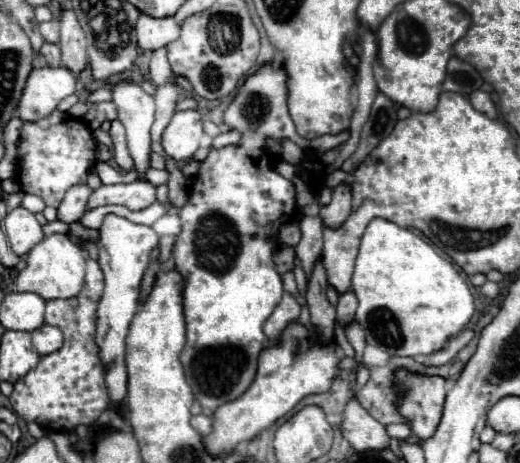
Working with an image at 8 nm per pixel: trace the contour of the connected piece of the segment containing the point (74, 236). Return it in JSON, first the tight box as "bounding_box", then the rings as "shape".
{"bounding_box":[71,222,99,242],"shape":[[[79,222],[71,224],[71,240],[73,242],[83,242],[83,240],[97,242],[97,238],[99,238],[99,232],[97,230],[85,230]]]}

